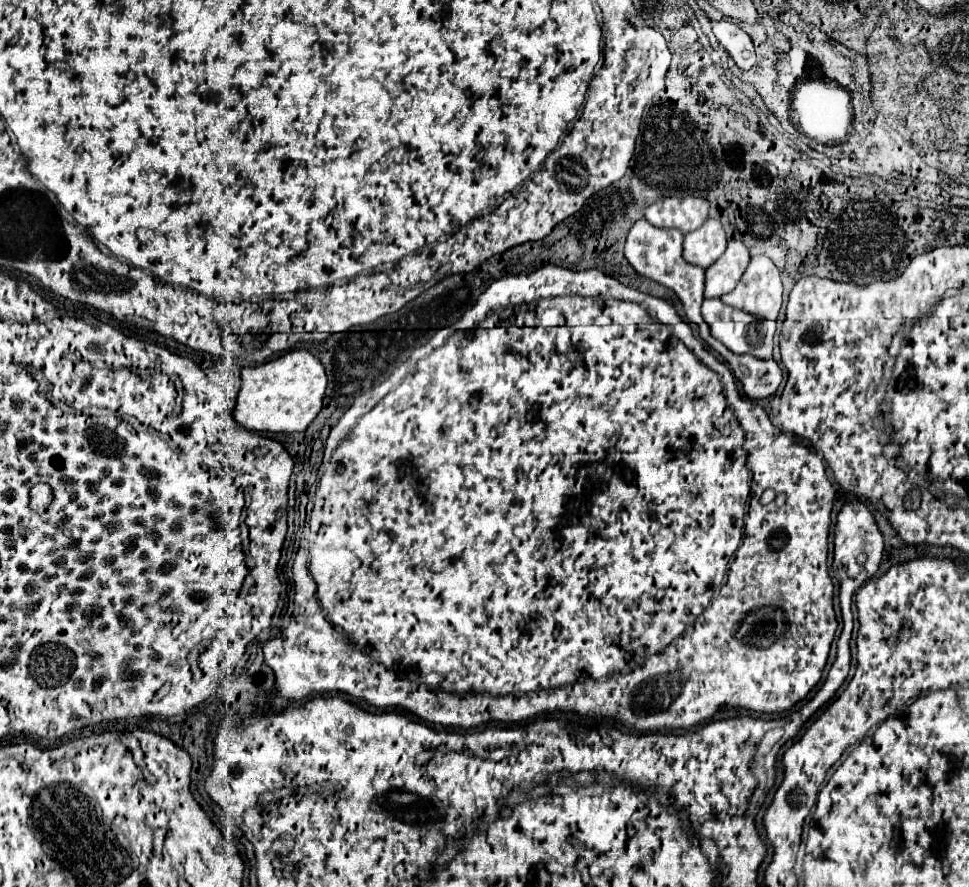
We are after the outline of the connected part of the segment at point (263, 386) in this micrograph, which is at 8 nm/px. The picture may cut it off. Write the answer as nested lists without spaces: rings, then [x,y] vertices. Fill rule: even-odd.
[[[291,350],[263,366],[241,370],[235,420],[253,432],[305,432],[323,406],[327,376],[321,362],[307,350]]]

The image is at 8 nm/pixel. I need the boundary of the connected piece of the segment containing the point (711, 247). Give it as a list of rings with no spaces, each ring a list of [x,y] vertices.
[[[707,220],[701,228],[685,234],[683,238],[683,258],[689,264],[709,268],[727,246],[725,230],[717,220]]]

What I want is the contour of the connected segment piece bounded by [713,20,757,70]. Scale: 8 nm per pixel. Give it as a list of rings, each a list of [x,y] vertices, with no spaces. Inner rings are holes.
[[[721,20],[721,22],[715,24],[713,34],[725,46],[725,50],[729,52],[729,56],[733,58],[733,62],[741,70],[749,70],[757,62],[755,48],[753,48],[753,42],[751,42],[749,34],[743,32],[737,24],[727,22],[727,20]]]

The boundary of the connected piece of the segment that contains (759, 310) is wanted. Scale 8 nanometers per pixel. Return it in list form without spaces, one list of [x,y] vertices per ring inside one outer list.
[[[753,256],[739,284],[721,296],[721,300],[757,318],[777,320],[781,308],[781,292],[783,286],[777,266],[767,256]]]

